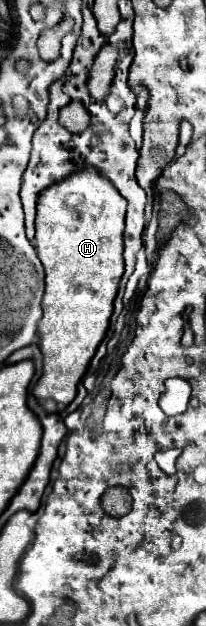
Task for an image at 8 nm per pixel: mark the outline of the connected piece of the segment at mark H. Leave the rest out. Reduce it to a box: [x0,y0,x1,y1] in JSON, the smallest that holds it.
[32,169,126,407]

